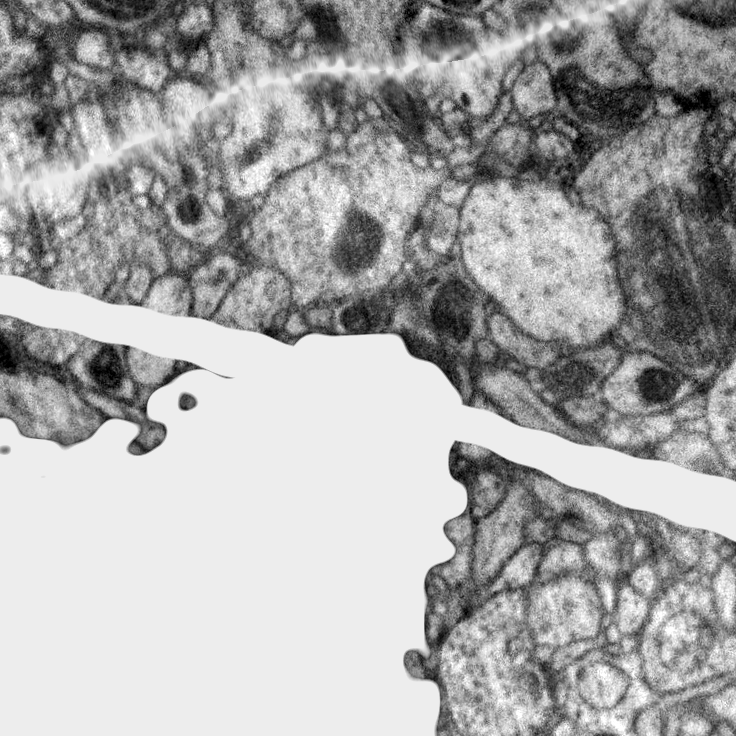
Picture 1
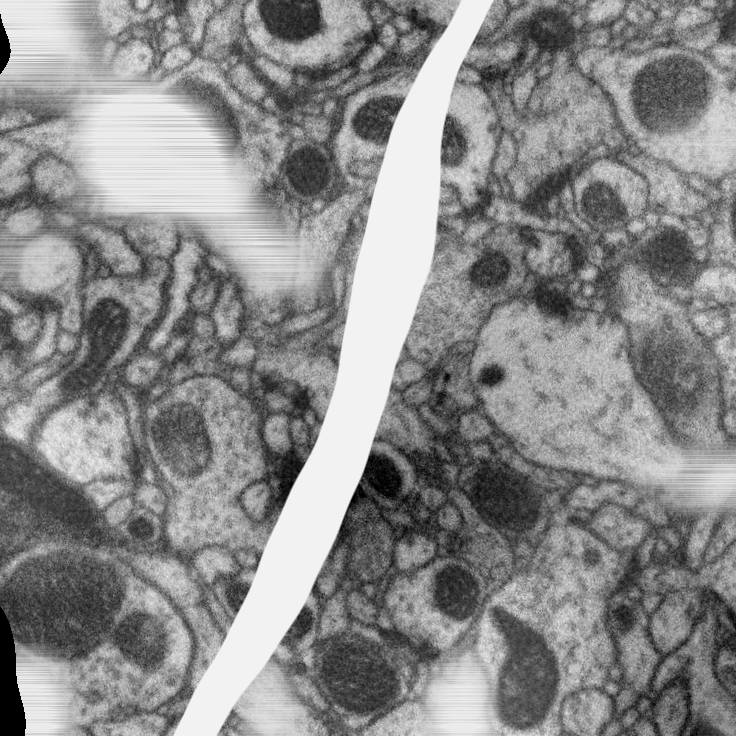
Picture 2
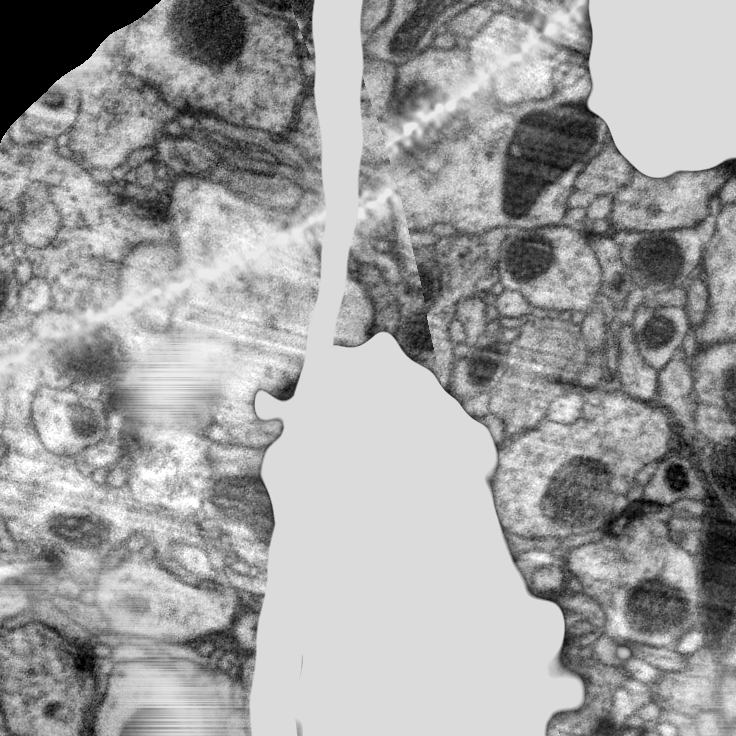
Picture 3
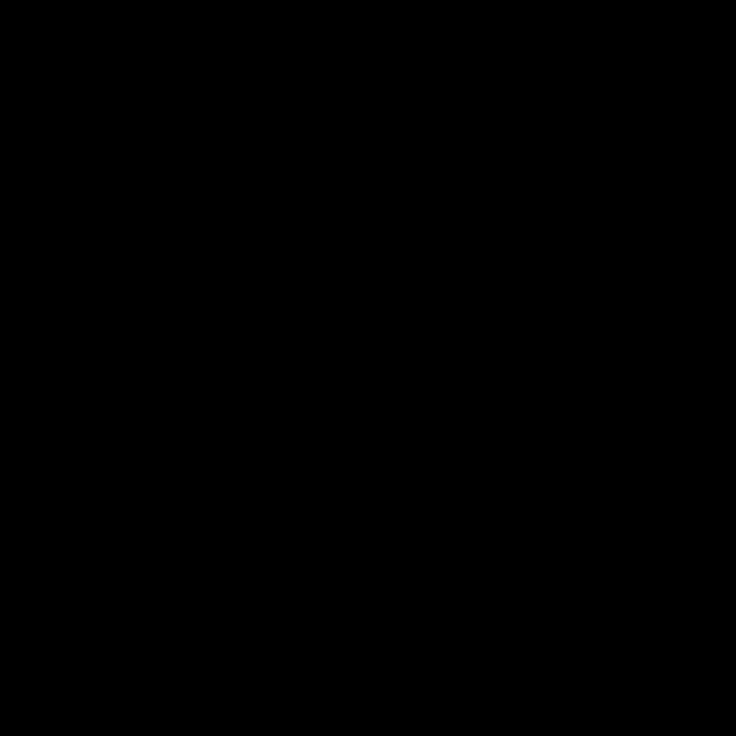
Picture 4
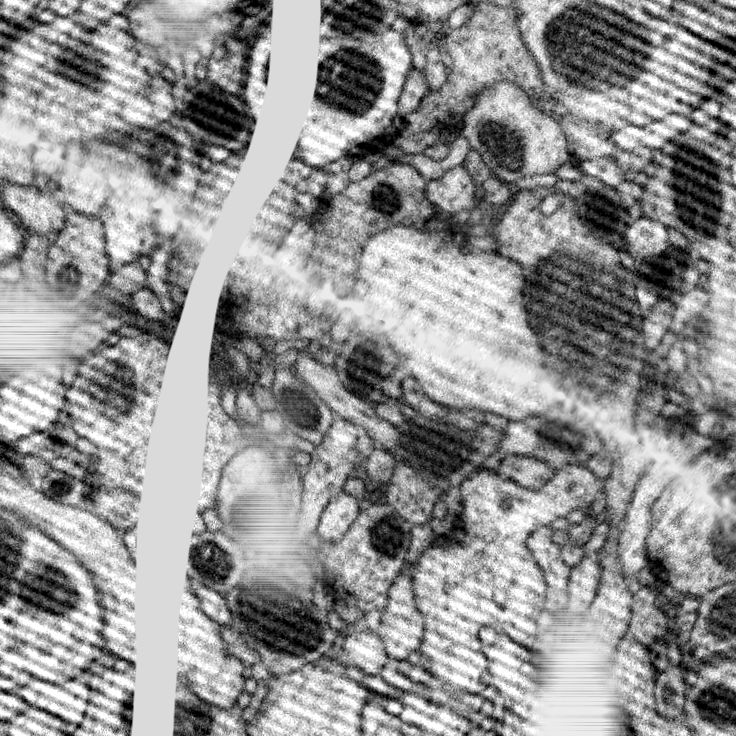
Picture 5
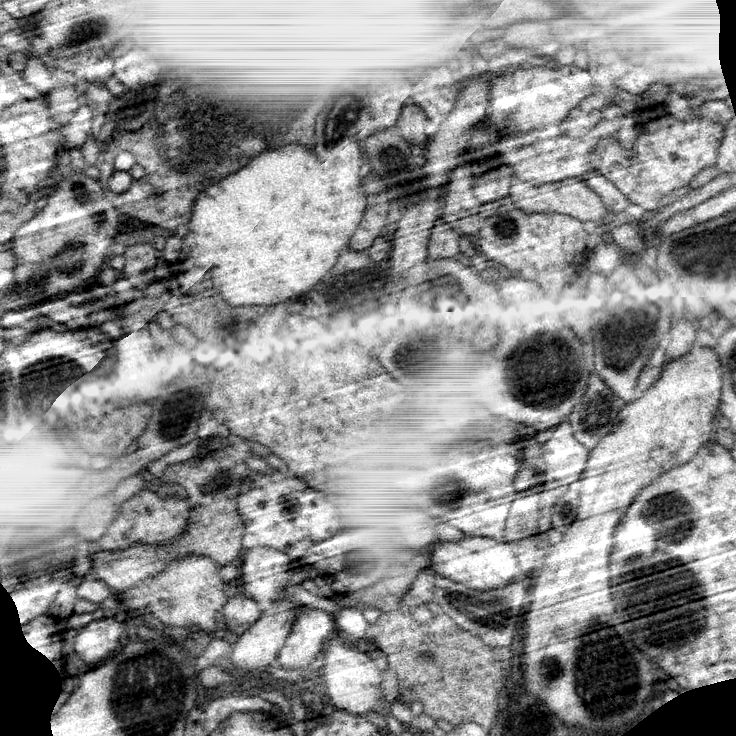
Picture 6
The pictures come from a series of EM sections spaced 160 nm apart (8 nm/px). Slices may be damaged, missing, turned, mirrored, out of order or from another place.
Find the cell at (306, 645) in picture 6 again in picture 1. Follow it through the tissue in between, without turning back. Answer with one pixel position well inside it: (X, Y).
(93, 127)

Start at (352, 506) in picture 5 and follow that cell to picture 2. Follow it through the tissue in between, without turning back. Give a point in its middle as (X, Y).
(415, 549)

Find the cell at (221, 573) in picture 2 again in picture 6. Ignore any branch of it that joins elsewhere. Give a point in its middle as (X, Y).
(565, 457)

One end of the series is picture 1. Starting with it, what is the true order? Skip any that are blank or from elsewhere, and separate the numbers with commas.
1, 6, 5, 2, 3

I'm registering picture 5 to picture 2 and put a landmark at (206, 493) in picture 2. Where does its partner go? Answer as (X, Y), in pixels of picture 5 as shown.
(126, 452)

